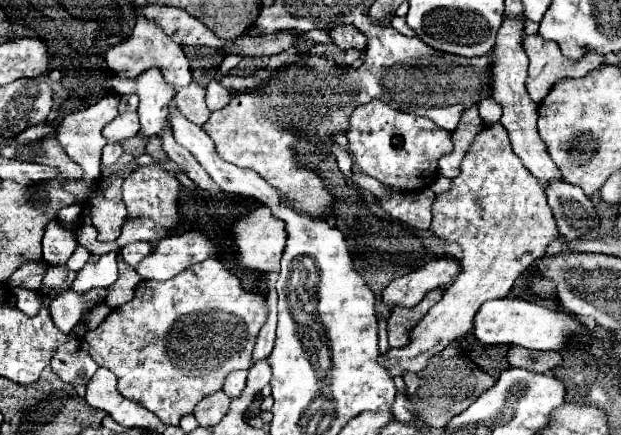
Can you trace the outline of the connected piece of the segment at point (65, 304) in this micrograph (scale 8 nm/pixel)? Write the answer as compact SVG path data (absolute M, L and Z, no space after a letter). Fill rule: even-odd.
M72 289L70 291L62 291L48 305L50 317L52 317L54 325L62 333L68 335L72 331L72 327L80 321L80 315L82 315L86 303L98 303L98 301L104 299L104 295L106 295L106 289L92 289L92 291L84 293L84 295L74 293Z

